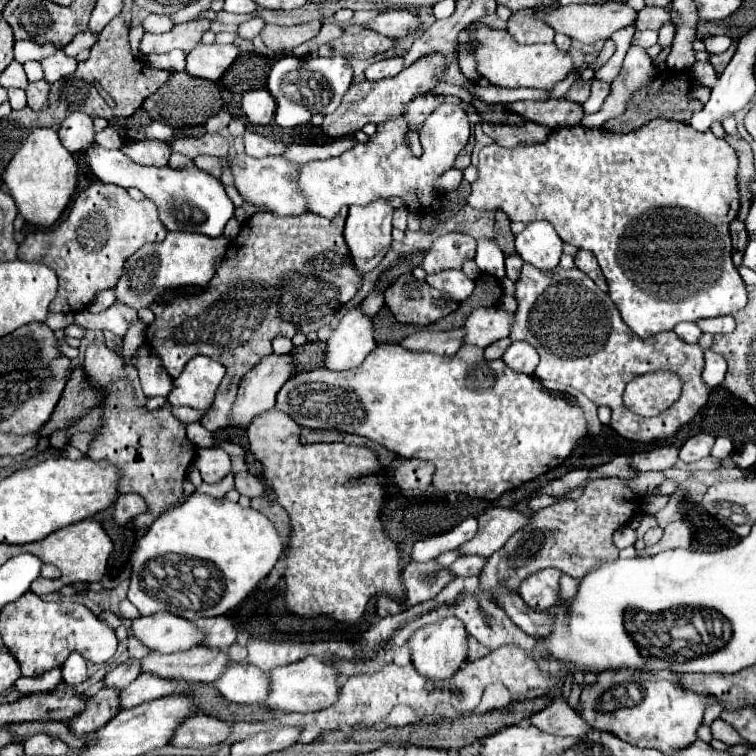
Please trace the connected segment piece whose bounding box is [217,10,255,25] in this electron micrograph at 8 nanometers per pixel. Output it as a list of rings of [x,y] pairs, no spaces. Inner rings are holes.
[[[224,10],[218,12],[217,20],[225,24],[239,25],[249,19],[255,17],[253,14],[231,14]]]

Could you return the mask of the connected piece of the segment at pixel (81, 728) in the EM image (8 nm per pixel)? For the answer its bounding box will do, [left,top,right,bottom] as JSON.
[69,687,121,735]

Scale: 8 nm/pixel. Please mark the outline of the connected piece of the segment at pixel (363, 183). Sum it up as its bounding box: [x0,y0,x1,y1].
[299,119,459,219]

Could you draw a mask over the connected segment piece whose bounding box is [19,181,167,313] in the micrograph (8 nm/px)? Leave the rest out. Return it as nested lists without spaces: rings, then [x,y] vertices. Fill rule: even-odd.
[[[97,181],[77,195],[61,225],[27,235],[19,245],[19,259],[45,263],[57,273],[59,291],[49,305],[51,313],[79,313],[89,307],[99,291],[117,285],[125,261],[141,245],[161,241],[165,235],[167,229],[161,225],[153,201],[135,201],[127,189]]]

